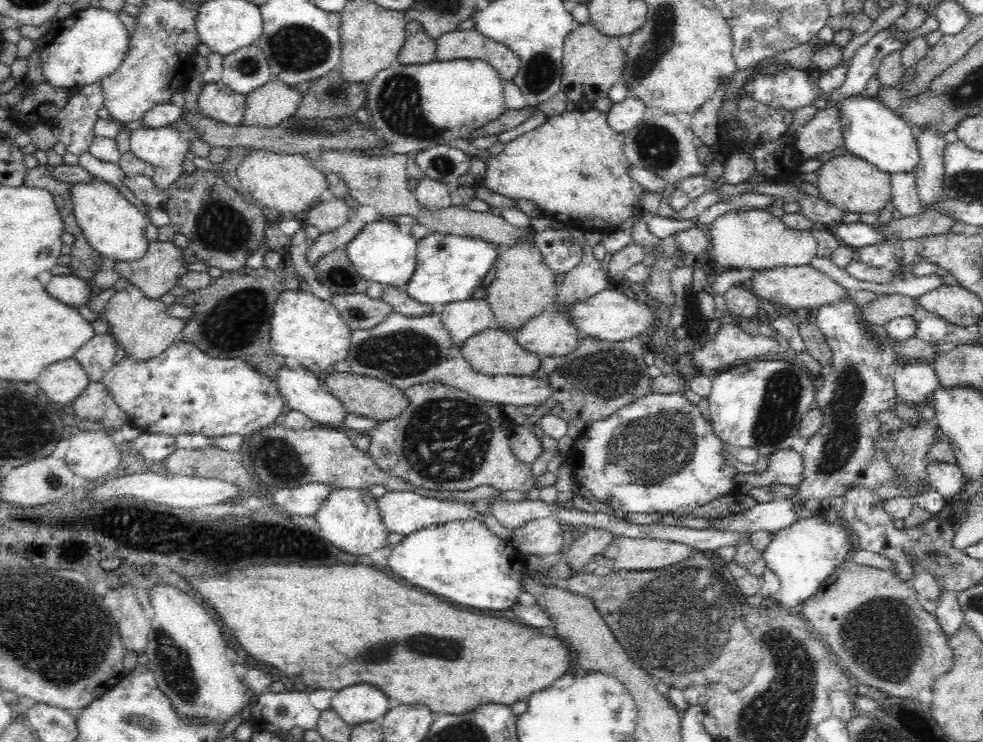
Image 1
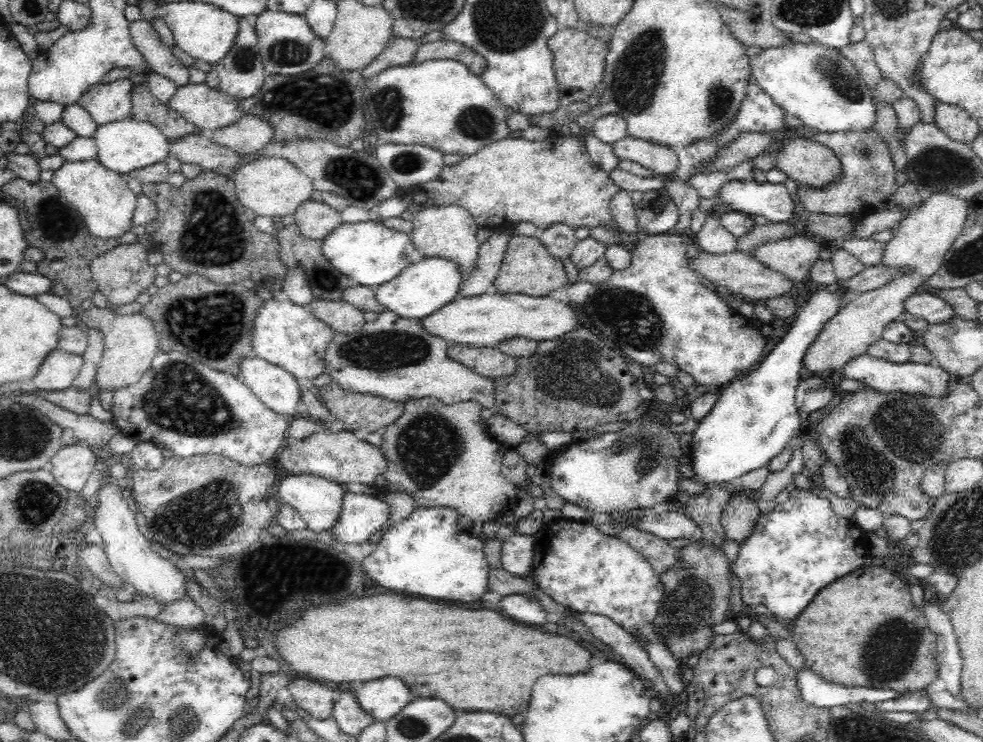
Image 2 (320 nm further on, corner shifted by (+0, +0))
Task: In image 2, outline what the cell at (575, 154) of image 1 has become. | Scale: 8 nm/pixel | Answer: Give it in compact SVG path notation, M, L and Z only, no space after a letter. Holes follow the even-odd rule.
M584 134L578 138L578 136L572 136L572 138L552 138L548 137L548 140L542 141L528 141L524 140L522 137L519 138L505 138L504 140L498 142L491 142L488 146L481 148L476 151L476 154L468 155L467 157L462 157L462 160L456 165L444 165L442 172L438 175L438 178L431 180L430 182L424 184L417 184L412 187L408 187L403 191L403 195L410 195L411 200L409 201L405 210L409 210L412 214L418 211L424 210L425 207L435 207L435 206L448 206L456 205L464 207L468 210L468 213L474 218L474 222L479 228L489 228L493 230L494 228L499 228L500 224L518 224L520 222L529 222L535 224L540 229L546 229L548 226L554 225L556 223L563 223L572 229L580 228L581 226L588 226L592 229L596 226L602 225L606 227L607 225L614 226L612 222L612 216L610 216L610 198L618 192L620 188L610 180L608 177L608 172L598 168L597 164L588 155L587 150L584 148Z

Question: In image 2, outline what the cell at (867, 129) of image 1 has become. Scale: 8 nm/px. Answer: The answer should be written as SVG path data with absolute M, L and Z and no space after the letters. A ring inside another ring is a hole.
M784 42L761 50L749 61L751 78L768 94L774 105L782 107L786 116L796 117L804 126L817 132L838 132L838 130L868 130L874 126L875 102L872 91L864 82L856 67L840 51L818 42Z

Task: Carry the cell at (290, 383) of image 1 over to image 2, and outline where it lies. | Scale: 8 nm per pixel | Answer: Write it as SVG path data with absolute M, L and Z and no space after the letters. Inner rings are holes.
M244 358L236 374L270 410L294 418L300 400L300 383L280 366L262 358Z

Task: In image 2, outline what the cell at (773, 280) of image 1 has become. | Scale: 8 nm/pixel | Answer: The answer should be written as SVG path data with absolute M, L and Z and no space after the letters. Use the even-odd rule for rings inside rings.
M699 250L694 258L688 258L687 263L700 278L706 278L717 288L725 287L731 294L742 295L750 302L764 303L768 298L781 297L794 288L791 280L780 275L778 271L770 270L750 255L738 251L729 254L709 254Z

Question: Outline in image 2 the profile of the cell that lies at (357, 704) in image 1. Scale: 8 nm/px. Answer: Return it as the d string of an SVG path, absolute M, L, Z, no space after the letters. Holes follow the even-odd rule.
M379 678L354 687L358 704L374 721L387 722L412 702L412 692L400 682L400 678Z

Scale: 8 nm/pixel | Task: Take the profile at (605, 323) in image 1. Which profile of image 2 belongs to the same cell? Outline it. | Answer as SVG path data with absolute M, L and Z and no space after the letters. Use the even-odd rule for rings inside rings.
M485 294L477 296L458 296L442 309L437 309L430 316L420 318L424 329L428 334L447 339L447 344L464 345L467 347L496 347L499 342L509 338L529 338L533 341L556 340L563 334L570 333L580 324L580 318L576 314L576 309L566 302L558 302L553 298L533 298L524 294Z

